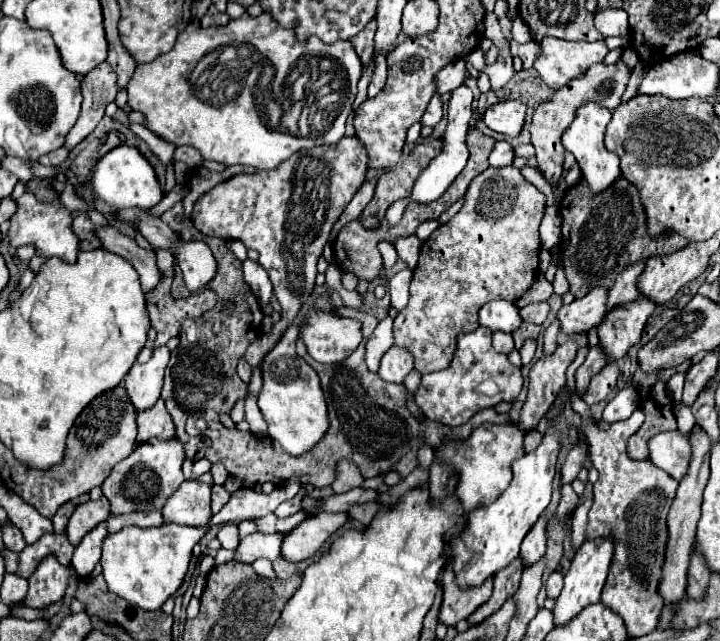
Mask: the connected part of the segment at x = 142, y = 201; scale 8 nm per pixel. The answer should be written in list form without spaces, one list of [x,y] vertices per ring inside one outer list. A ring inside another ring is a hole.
[[[118,145],[112,151],[108,151],[104,157],[100,157],[94,165],[90,185],[100,199],[104,199],[110,207],[118,207],[118,209],[124,207],[150,209],[164,197],[152,165],[140,155],[136,147],[130,145]]]

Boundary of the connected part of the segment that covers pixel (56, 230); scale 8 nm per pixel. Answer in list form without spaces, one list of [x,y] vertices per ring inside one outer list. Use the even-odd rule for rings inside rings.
[[[24,193],[20,199],[16,199],[16,213],[10,217],[10,231],[8,231],[8,241],[10,241],[10,249],[18,249],[22,245],[34,245],[36,247],[36,255],[50,259],[50,257],[58,257],[64,259],[66,263],[74,263],[76,261],[76,253],[78,253],[78,237],[72,233],[72,217],[70,211],[66,207],[62,207],[62,203],[52,203],[52,205],[44,205],[40,201],[36,201],[36,197],[32,193]]]

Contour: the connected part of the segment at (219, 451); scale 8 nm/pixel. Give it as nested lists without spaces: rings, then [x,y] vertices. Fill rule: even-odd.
[[[350,307],[336,309],[336,315],[350,317],[350,319],[356,319],[362,323],[362,343],[356,347],[356,351],[348,359],[344,359],[344,363],[336,363],[336,365],[316,363],[308,355],[304,341],[302,339],[296,341],[296,351],[304,357],[304,361],[308,365],[312,365],[316,369],[316,373],[322,381],[326,403],[328,403],[330,429],[326,431],[324,439],[312,451],[308,451],[306,455],[300,455],[300,457],[290,457],[288,453],[284,453],[284,449],[274,439],[268,439],[268,437],[260,439],[260,437],[252,435],[250,431],[238,431],[238,429],[224,427],[220,423],[220,417],[216,411],[202,411],[186,421],[186,431],[190,435],[198,433],[194,427],[194,423],[198,419],[206,421],[208,427],[202,433],[212,439],[212,447],[206,451],[206,459],[212,463],[224,463],[224,467],[228,469],[230,475],[244,477],[244,487],[252,489],[266,481],[270,481],[274,485],[280,485],[282,481],[296,481],[296,483],[312,483],[314,487],[328,487],[334,483],[336,473],[338,473],[336,465],[342,459],[352,461],[364,477],[376,477],[380,473],[392,471],[392,463],[396,463],[396,459],[402,459],[404,455],[408,455],[408,451],[420,449],[422,437],[424,437],[426,445],[436,449],[440,445],[442,437],[466,439],[482,423],[510,421],[510,417],[506,413],[500,415],[494,409],[478,411],[466,425],[460,425],[460,427],[432,423],[426,417],[422,417],[422,419],[414,417],[410,413],[410,409],[406,407],[406,387],[384,383],[364,363],[364,343],[368,341],[374,327],[378,325],[378,319],[374,315],[368,315],[368,313],[350,309]],[[360,371],[362,371],[362,375],[360,375]],[[392,407],[394,407],[394,413],[392,413]]]

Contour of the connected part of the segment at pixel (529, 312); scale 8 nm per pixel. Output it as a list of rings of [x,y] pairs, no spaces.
[[[530,303],[520,309],[520,315],[526,323],[536,323],[542,325],[548,315],[548,303]]]

